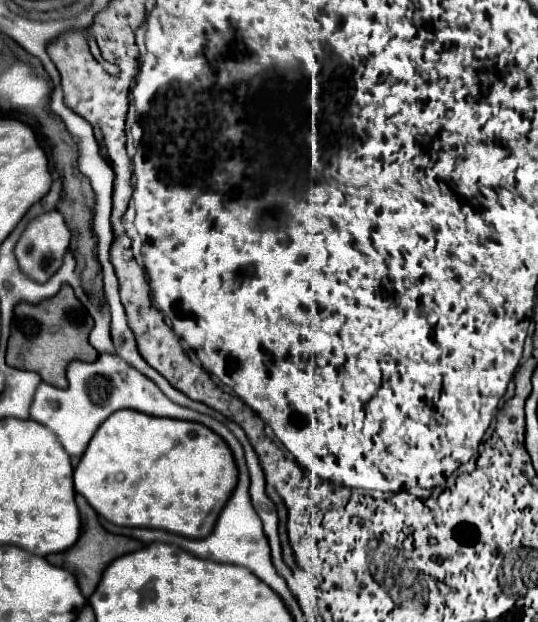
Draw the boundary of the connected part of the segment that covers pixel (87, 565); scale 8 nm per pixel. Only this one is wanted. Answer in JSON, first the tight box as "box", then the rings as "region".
{"box":[50,495,142,599],"region":[[[76,495],[76,503],[78,503],[78,509],[80,509],[80,517],[82,517],[82,535],[80,535],[78,543],[74,543],[74,547],[70,547],[66,553],[52,555],[52,557],[50,557],[50,563],[60,565],[62,569],[66,569],[66,571],[70,571],[72,575],[76,575],[78,587],[80,587],[82,595],[88,599],[88,597],[94,593],[96,585],[100,583],[102,571],[108,567],[108,563],[114,561],[116,557],[124,555],[124,553],[142,549],[142,543],[136,541],[136,539],[130,539],[130,537],[112,535],[112,533],[104,531],[104,527],[100,525],[100,521],[98,521],[98,517],[96,517],[96,511],[86,503],[86,499],[84,499],[82,495]]]}

